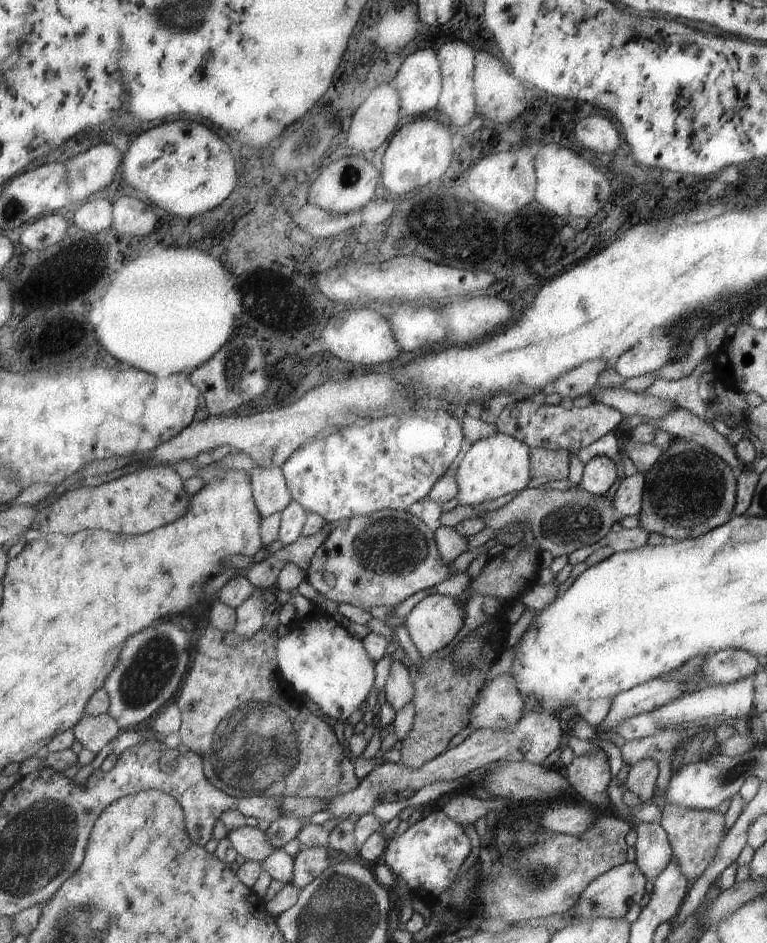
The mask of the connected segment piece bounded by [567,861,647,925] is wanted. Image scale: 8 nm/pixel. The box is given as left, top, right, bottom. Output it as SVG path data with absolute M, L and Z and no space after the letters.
M625 861L623 864L611 867L587 883L587 886L579 893L577 900L568 908L571 919L569 925L576 925L581 921L590 921L599 917L606 919L623 917L632 904L638 904L641 900L641 896L645 892L645 882L647 879L635 863Z

